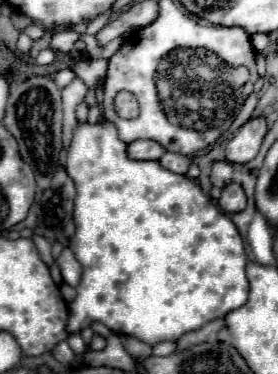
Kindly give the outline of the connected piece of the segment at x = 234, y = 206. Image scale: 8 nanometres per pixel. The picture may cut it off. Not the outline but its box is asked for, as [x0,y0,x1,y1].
[219,183,247,215]

